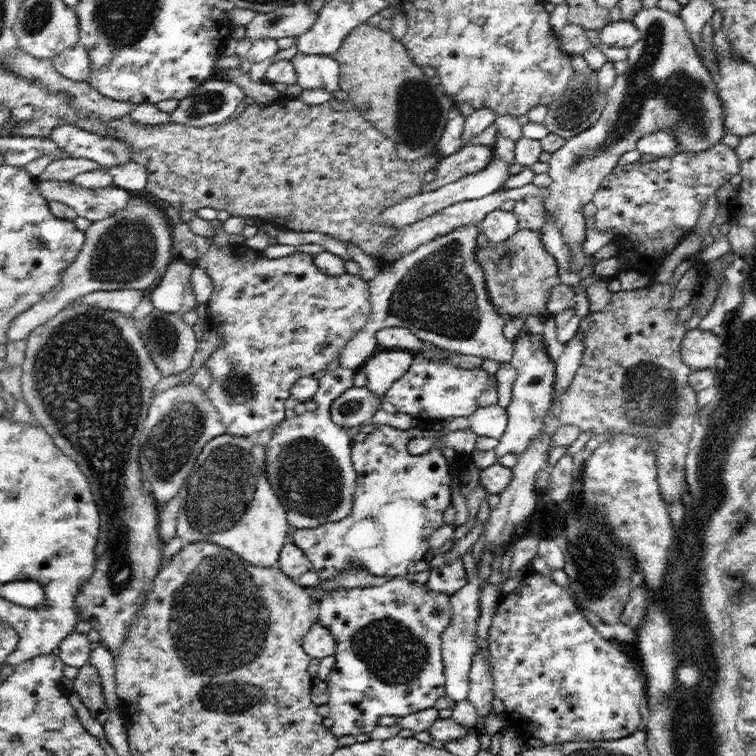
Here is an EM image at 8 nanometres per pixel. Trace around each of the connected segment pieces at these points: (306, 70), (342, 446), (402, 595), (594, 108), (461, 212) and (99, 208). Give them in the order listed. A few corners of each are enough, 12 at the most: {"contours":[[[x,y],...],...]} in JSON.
{"contours":[[[298,52],[292,61],[303,90],[340,90],[334,57]],[[358,368],[320,378],[285,418],[264,468],[292,532],[348,518],[358,490],[333,402]],[[409,574],[331,592],[330,729],[446,695],[450,597]],[[573,70],[546,104],[549,134],[570,140],[600,120],[607,103],[598,72]],[[534,183],[502,187],[397,230],[370,259],[388,268],[432,238],[480,222],[506,198],[548,197]],[[85,182],[38,183],[49,200],[79,216],[101,221],[125,211],[132,198],[111,186],[92,190]]]}

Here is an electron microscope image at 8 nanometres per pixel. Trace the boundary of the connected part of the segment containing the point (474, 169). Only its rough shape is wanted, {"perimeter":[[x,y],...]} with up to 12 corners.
{"perimeter":[[466,144],[441,159],[431,182],[432,192],[484,170],[496,156],[494,146]]}

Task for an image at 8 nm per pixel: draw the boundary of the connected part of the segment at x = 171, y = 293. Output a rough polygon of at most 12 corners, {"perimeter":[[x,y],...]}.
{"perimeter":[[173,259],[151,292],[155,309],[182,319],[198,308],[190,262]]}

